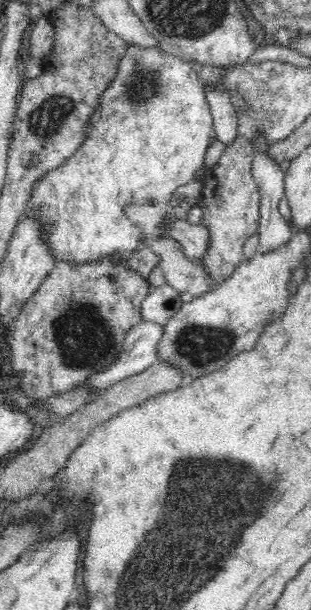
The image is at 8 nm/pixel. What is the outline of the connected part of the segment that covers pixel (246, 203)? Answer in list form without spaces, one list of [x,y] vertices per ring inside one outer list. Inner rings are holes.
[[[235,137],[224,145],[217,165],[202,177],[202,192],[197,205],[203,210],[201,224],[208,233],[204,254],[199,258],[204,273],[213,280],[223,280],[244,260],[242,251],[246,239],[256,233],[258,201],[261,200],[252,176],[254,148],[244,137]]]

